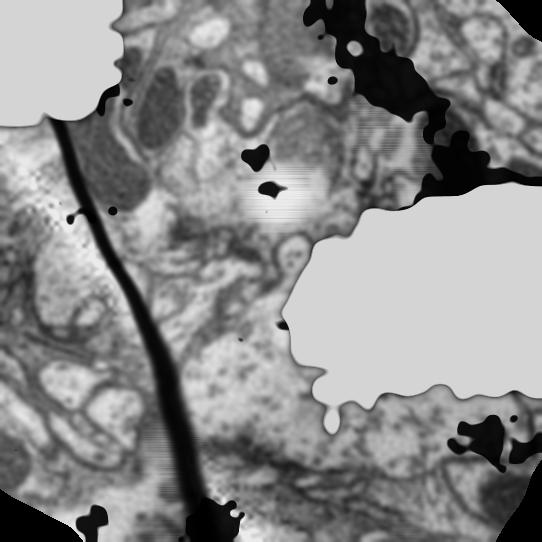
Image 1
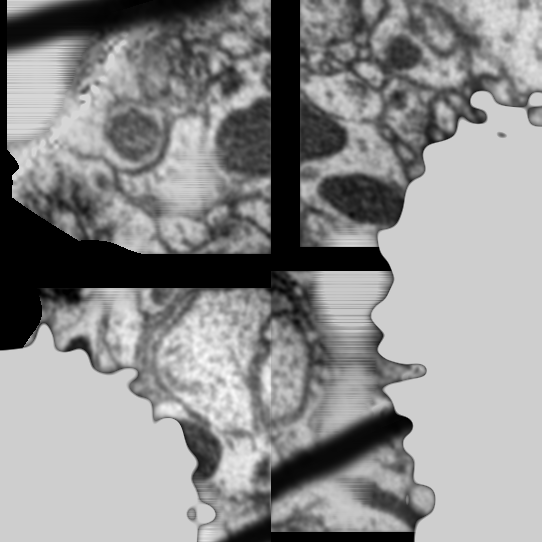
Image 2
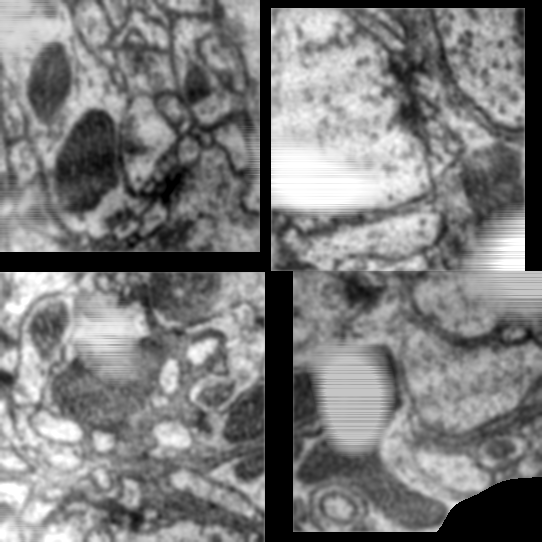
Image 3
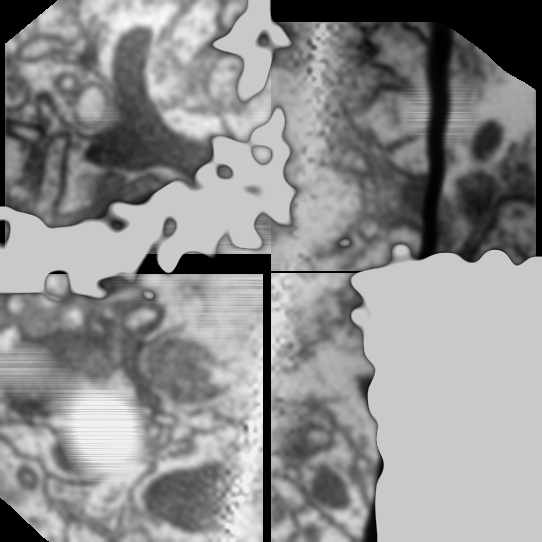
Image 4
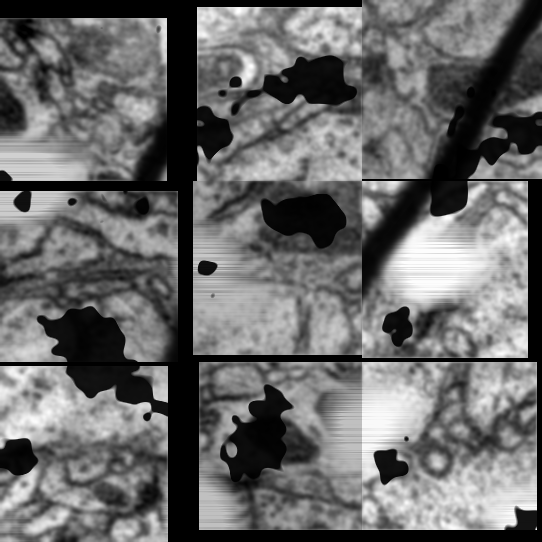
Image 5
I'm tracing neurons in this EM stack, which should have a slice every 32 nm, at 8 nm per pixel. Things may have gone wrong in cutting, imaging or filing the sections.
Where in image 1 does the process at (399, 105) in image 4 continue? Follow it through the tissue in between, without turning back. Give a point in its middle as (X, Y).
(69, 383)

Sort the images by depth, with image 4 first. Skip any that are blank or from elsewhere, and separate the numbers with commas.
4, 2, 1, 3, 5

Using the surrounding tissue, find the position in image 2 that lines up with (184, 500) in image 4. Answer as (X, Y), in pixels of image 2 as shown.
(250, 145)

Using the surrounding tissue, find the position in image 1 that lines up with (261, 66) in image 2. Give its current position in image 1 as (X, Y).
(383, 178)

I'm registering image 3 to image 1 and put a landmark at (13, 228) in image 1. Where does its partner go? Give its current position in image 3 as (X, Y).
(511, 448)

